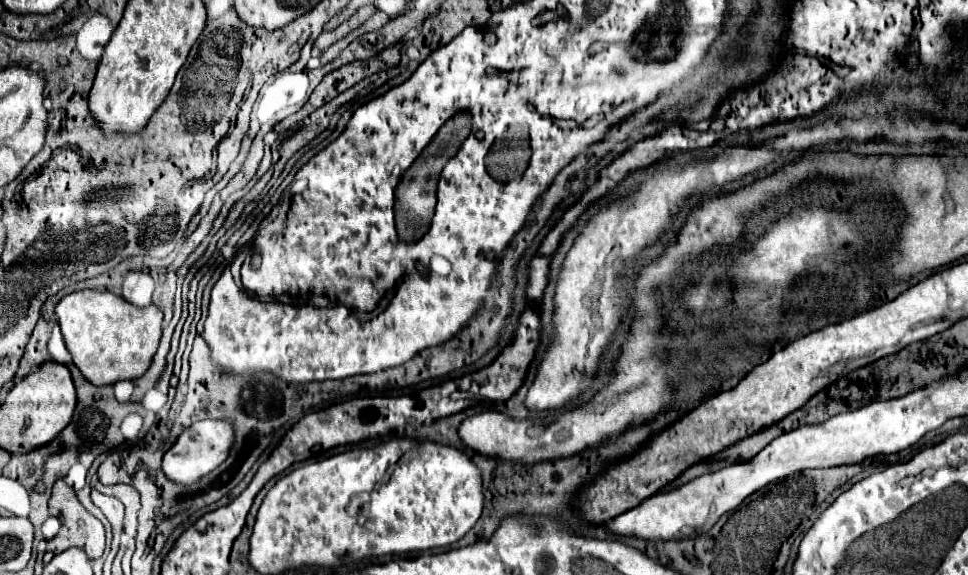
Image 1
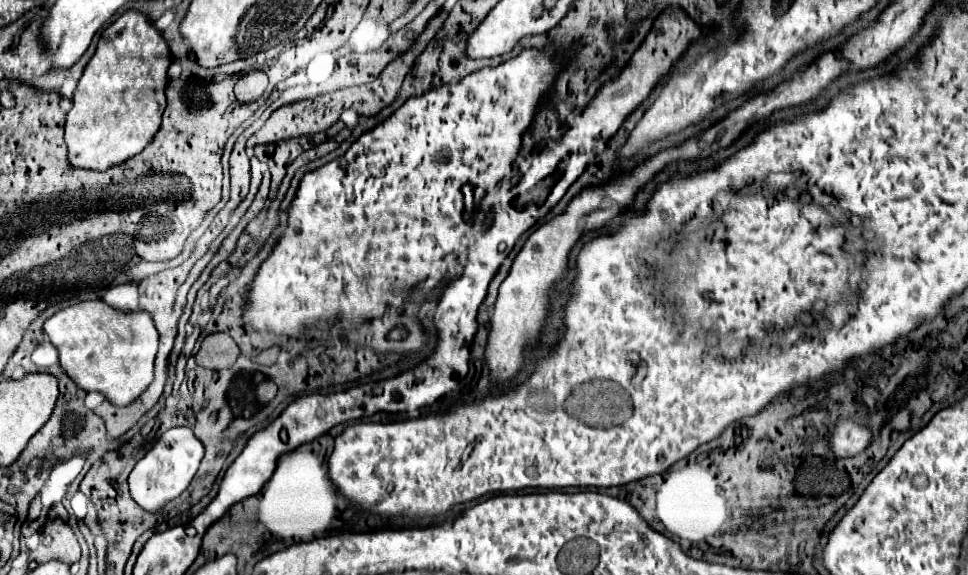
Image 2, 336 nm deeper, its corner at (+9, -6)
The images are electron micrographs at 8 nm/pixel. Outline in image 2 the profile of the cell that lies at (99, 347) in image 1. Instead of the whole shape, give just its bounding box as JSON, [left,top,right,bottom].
[44,299,158,405]

